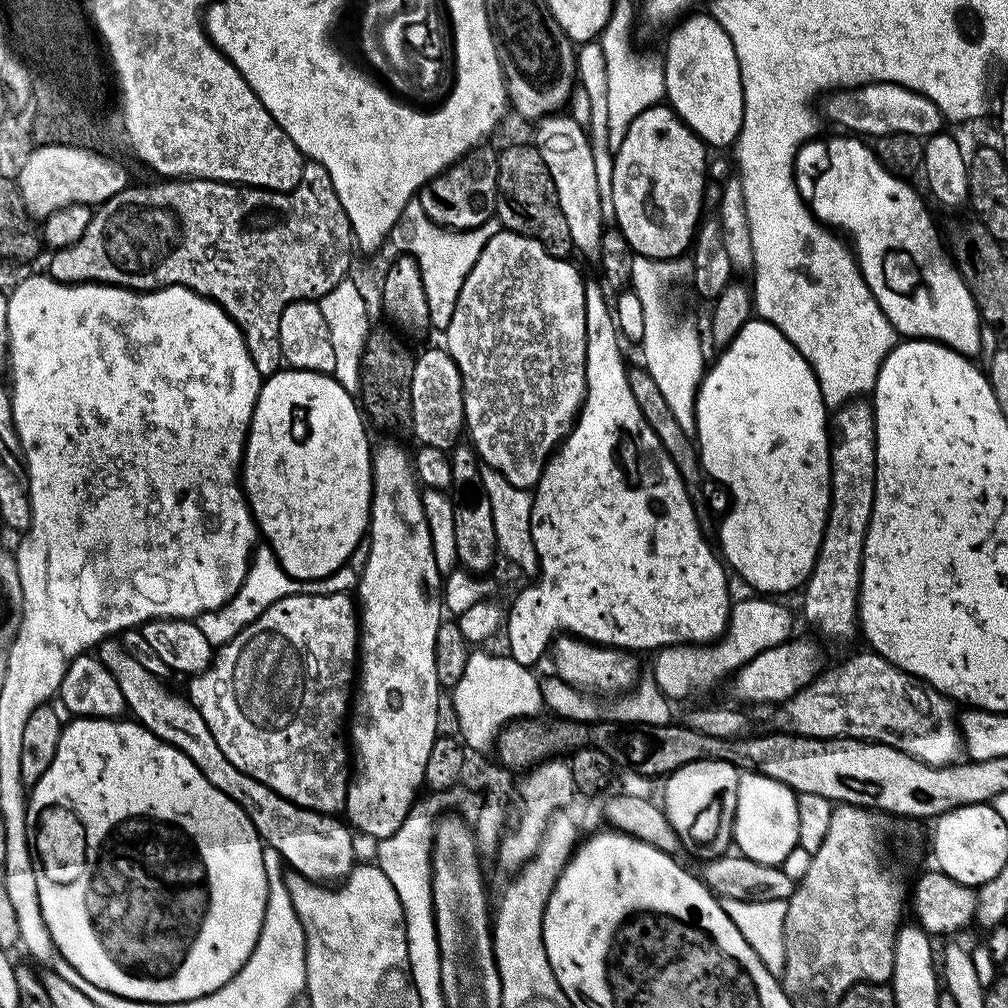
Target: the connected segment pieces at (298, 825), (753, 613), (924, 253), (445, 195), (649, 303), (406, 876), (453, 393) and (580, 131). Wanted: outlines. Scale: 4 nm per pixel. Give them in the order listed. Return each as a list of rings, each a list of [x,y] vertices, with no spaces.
[[[116,638],[101,640],[98,645],[98,658],[110,674],[114,674],[114,682],[122,690],[125,709],[150,734],[154,734],[162,742],[177,748],[210,782],[210,786],[218,786],[222,794],[234,798],[242,810],[250,818],[254,830],[261,841],[271,851],[278,853],[281,859],[297,873],[315,882],[332,882],[335,876],[344,878],[354,867],[357,859],[356,848],[352,845],[354,832],[343,819],[335,820],[332,816],[323,816],[315,812],[315,807],[295,804],[285,796],[279,796],[272,789],[271,783],[238,770],[228,760],[222,750],[218,750],[218,742],[214,742],[214,734],[210,734],[210,726],[202,718],[202,714],[193,706],[191,700],[183,695],[175,696],[164,685],[161,677],[146,670],[140,662],[123,648]]]
[[[753,596],[731,605],[725,632],[710,646],[677,645],[661,649],[655,656],[652,678],[666,697],[672,700],[686,695],[692,684],[710,686],[726,674],[735,673],[764,649],[785,643],[792,635],[791,612],[770,598]]]
[[[840,134],[844,136],[832,136],[828,140],[828,144],[819,138],[813,138],[800,145],[800,149],[796,151],[794,161],[794,175],[796,177],[796,188],[800,191],[800,199],[808,205],[809,212],[820,221],[821,224],[829,229],[838,230],[841,228],[844,232],[852,235],[850,239],[850,247],[856,258],[856,265],[860,267],[860,273],[864,276],[866,286],[870,286],[870,294],[874,294],[874,298],[878,302],[878,306],[882,310],[882,314],[886,314],[886,318],[891,322],[893,328],[901,337],[911,338],[914,340],[934,340],[938,344],[945,344],[947,348],[953,348],[955,352],[961,352],[963,356],[969,358],[975,357],[975,352],[980,348],[980,328],[982,329],[982,321],[980,312],[976,309],[974,298],[970,294],[970,290],[966,286],[966,282],[961,278],[959,270],[950,255],[949,249],[940,241],[940,236],[936,233],[936,224],[932,221],[932,216],[928,213],[928,208],[924,205],[924,200],[911,188],[907,179],[895,176],[884,167],[871,147],[868,148],[863,139],[857,138],[852,134]]]
[[[488,146],[473,148],[420,189],[419,211],[424,212],[426,218],[433,220],[439,228],[447,228],[454,233],[464,233],[471,228],[482,226],[482,222],[495,217],[497,153],[484,147]]]
[[[641,256],[636,260],[636,284],[634,291],[638,300],[642,302],[642,314],[645,319],[645,329],[640,343],[644,360],[643,367],[648,369],[650,378],[654,378],[658,390],[662,390],[666,402],[674,418],[678,418],[678,426],[689,434],[696,430],[696,392],[700,388],[700,381],[706,371],[704,352],[700,349],[700,336],[696,328],[688,320],[679,320],[668,309],[668,304],[663,300],[664,291],[671,286],[684,272],[686,264],[683,259],[656,260]]]
[[[436,800],[413,804],[402,826],[375,845],[375,863],[397,891],[404,911],[405,936],[412,936],[412,944],[416,944],[416,940],[432,940],[432,931],[436,929],[436,914],[432,910],[432,842],[439,808]]]
[[[430,348],[417,355],[414,374],[411,376],[411,412],[410,429],[421,445],[445,452],[455,445],[453,437],[465,425],[464,387],[461,372],[447,349]]]
[[[553,114],[544,117],[535,125],[536,140],[534,147],[542,158],[548,171],[551,191],[556,204],[570,226],[572,247],[581,252],[588,260],[600,260],[602,253],[600,241],[606,231],[598,192],[598,181],[594,170],[594,159],[591,154],[591,143],[585,125],[572,116]]]

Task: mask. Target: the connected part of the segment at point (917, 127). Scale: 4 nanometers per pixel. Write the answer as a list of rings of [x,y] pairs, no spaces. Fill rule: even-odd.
[[[864,82],[847,90],[836,90],[824,104],[824,116],[841,124],[841,129],[864,138],[884,136],[887,132],[905,132],[927,138],[941,131],[941,113],[927,97],[895,82]]]

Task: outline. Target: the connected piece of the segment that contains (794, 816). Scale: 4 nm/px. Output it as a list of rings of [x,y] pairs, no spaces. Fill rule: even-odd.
[[[748,770],[741,775],[736,791],[736,813],[732,819],[732,838],[740,855],[756,863],[780,866],[792,851],[797,851],[800,839],[796,797],[797,793],[775,776],[759,770]]]

